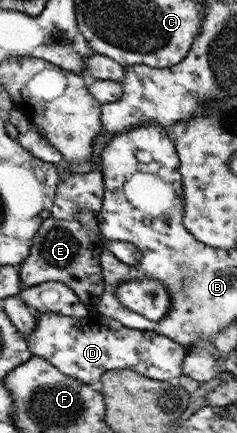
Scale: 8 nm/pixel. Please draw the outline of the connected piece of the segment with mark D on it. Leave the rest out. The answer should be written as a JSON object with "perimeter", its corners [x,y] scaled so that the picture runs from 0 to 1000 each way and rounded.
{"perimeter":[[[143,718],[152,758],[105,778],[135,820],[186,824],[287,871],[363,889],[418,891],[435,861],[553,852],[578,864],[667,878],[743,880],[772,864],[789,806],[759,790],[650,764],[523,755],[502,741],[422,725],[295,734],[236,721]]]}

